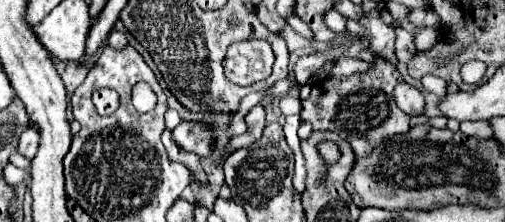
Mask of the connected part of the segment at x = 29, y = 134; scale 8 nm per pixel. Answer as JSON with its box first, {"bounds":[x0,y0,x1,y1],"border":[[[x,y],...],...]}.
{"bounds":[18,128,40,158],"border":[[[26,128],[26,132],[20,136],[18,140],[18,152],[26,158],[34,158],[36,156],[36,148],[38,148],[40,136],[38,136],[38,128]]]}

